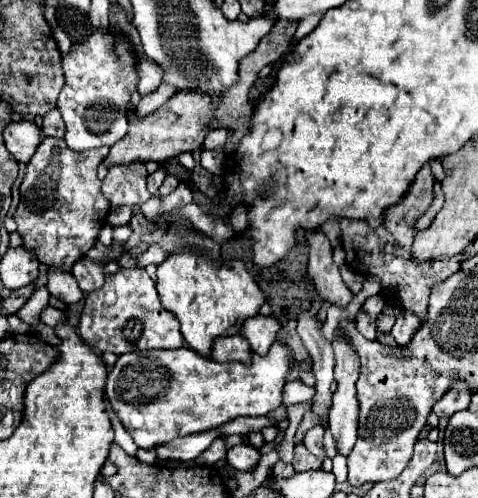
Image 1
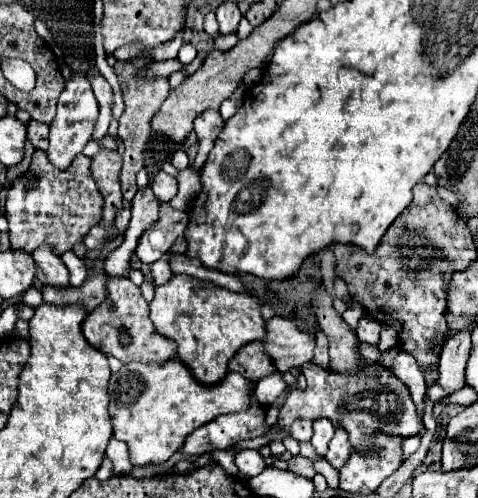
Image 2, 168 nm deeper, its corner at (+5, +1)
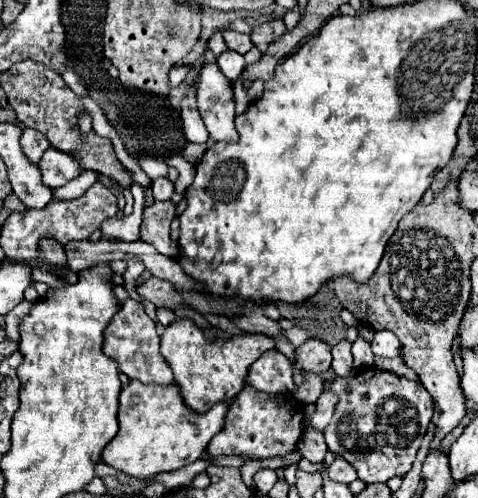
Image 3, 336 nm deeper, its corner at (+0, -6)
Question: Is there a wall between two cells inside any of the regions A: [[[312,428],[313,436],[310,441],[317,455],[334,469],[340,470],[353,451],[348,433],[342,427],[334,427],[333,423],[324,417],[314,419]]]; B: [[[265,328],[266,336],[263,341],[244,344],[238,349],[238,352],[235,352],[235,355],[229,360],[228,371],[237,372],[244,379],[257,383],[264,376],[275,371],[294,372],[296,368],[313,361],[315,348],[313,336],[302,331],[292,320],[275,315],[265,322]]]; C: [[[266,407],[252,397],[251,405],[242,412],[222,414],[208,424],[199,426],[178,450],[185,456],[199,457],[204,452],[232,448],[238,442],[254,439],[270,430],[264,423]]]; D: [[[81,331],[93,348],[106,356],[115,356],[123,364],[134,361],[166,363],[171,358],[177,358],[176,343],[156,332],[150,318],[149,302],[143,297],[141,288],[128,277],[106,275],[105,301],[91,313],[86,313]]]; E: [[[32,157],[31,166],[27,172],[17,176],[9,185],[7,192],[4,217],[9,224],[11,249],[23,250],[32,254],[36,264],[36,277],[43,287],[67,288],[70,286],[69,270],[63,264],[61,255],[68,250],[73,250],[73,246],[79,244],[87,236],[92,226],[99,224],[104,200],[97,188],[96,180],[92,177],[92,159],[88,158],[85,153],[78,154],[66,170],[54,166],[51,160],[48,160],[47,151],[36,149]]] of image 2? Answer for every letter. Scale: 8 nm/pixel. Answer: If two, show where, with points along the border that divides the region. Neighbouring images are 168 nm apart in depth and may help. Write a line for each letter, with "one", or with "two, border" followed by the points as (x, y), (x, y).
A: two, border (334, 427), (325, 455), (322, 457)
B: two, border (262, 341), (263, 350), (272, 361), (276, 370)
C: one
D: one
E: two, border (32, 253), (40, 244), (49, 244), (60, 257)

